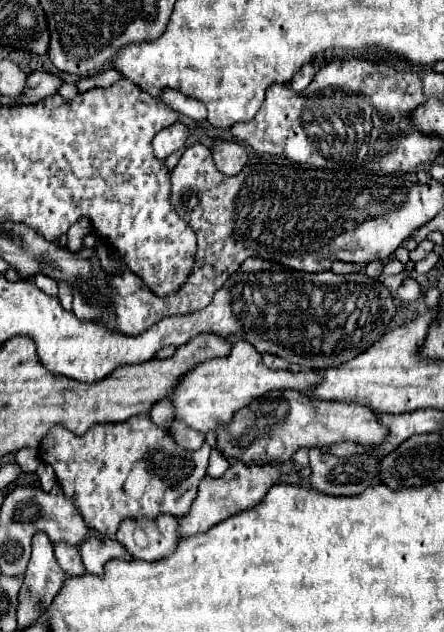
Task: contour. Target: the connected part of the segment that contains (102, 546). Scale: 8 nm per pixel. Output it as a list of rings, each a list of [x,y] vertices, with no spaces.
[[[91,536],[85,542],[81,542],[77,548],[79,548],[79,554],[81,554],[83,566],[87,568],[89,574],[95,574],[95,576],[103,576],[103,566],[109,558],[131,560],[127,550],[117,540],[111,540],[111,538]]]

